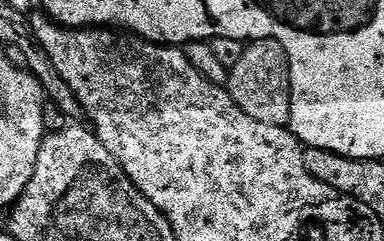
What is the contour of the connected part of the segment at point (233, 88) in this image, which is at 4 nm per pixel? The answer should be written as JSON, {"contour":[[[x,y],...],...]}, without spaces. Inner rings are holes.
{"contour":[[[256,40],[246,46],[243,57],[234,68],[230,69],[228,91],[248,114],[248,118],[256,118],[256,122],[264,122],[267,126],[287,127],[290,122],[292,98],[290,97],[290,60],[286,57],[284,46],[275,40]]]}

